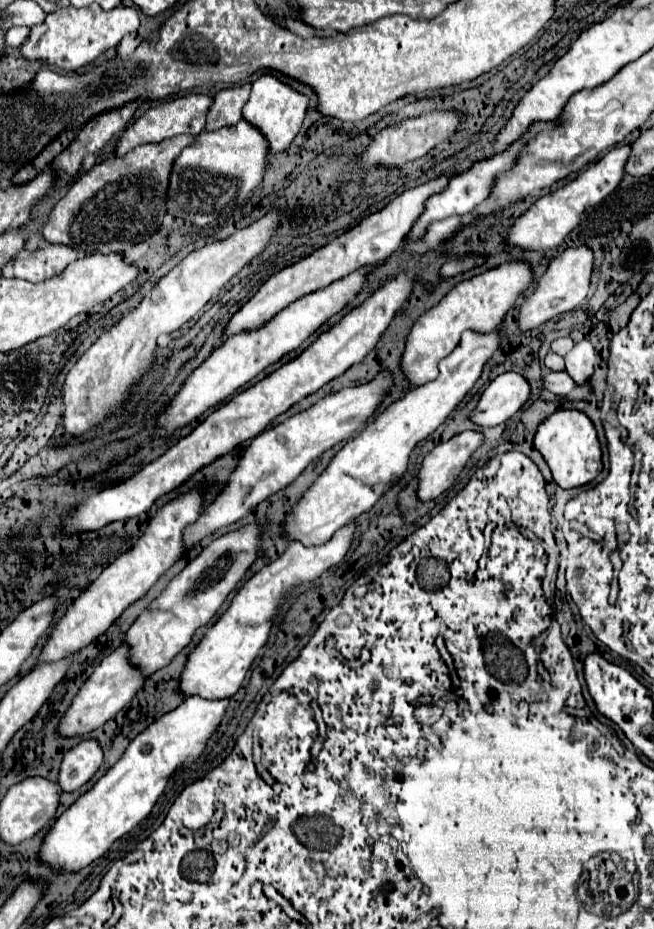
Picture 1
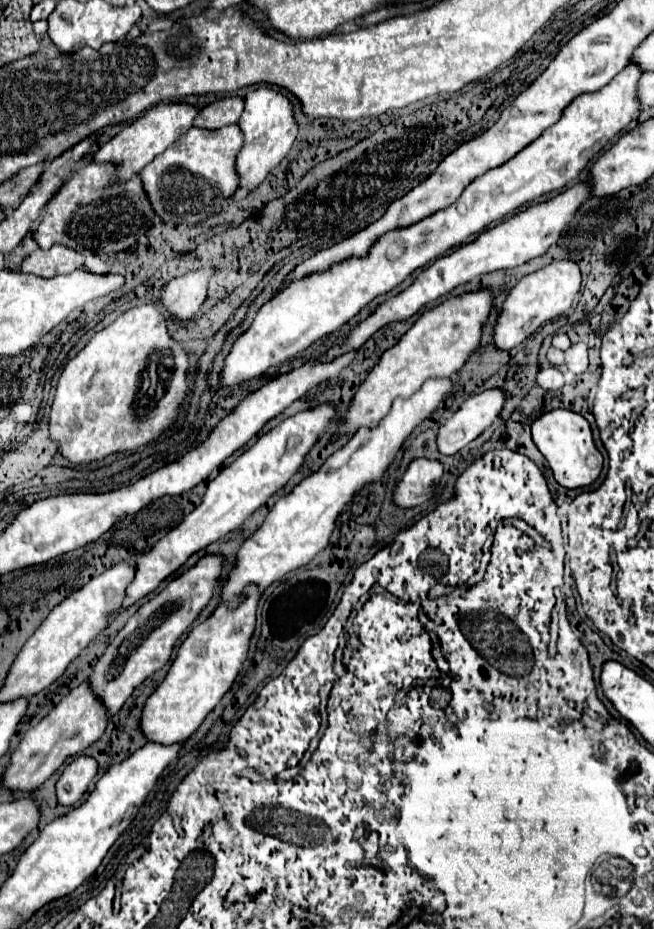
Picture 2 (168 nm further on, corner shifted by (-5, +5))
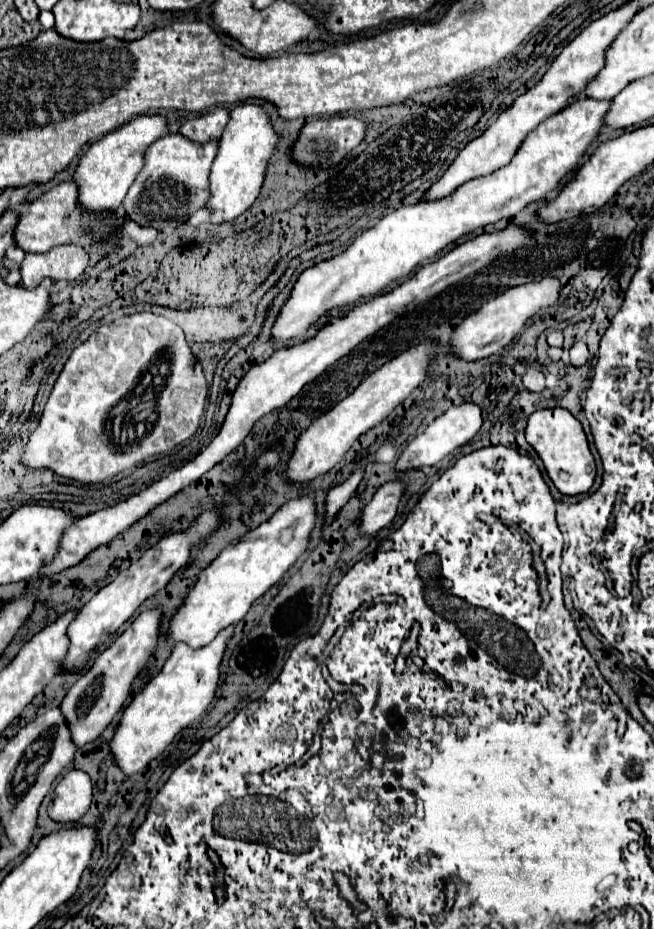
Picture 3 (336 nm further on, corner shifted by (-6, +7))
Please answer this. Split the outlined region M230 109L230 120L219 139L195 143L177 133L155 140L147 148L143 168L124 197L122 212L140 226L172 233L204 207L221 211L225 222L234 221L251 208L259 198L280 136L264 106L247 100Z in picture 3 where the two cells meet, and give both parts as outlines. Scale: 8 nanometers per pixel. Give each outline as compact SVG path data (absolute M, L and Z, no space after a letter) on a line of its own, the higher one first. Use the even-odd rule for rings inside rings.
M247 100L235 103L230 109L230 120L219 136L218 152L211 165L211 198L205 207L210 211L221 211L221 220L225 222L234 221L259 198L270 160L280 141L264 106Z
M181 133L163 136L146 150L145 163L121 204L122 212L140 226L152 227L159 232L179 229L189 216L206 207L211 198L210 174L219 148L219 139L209 143L195 143Z

